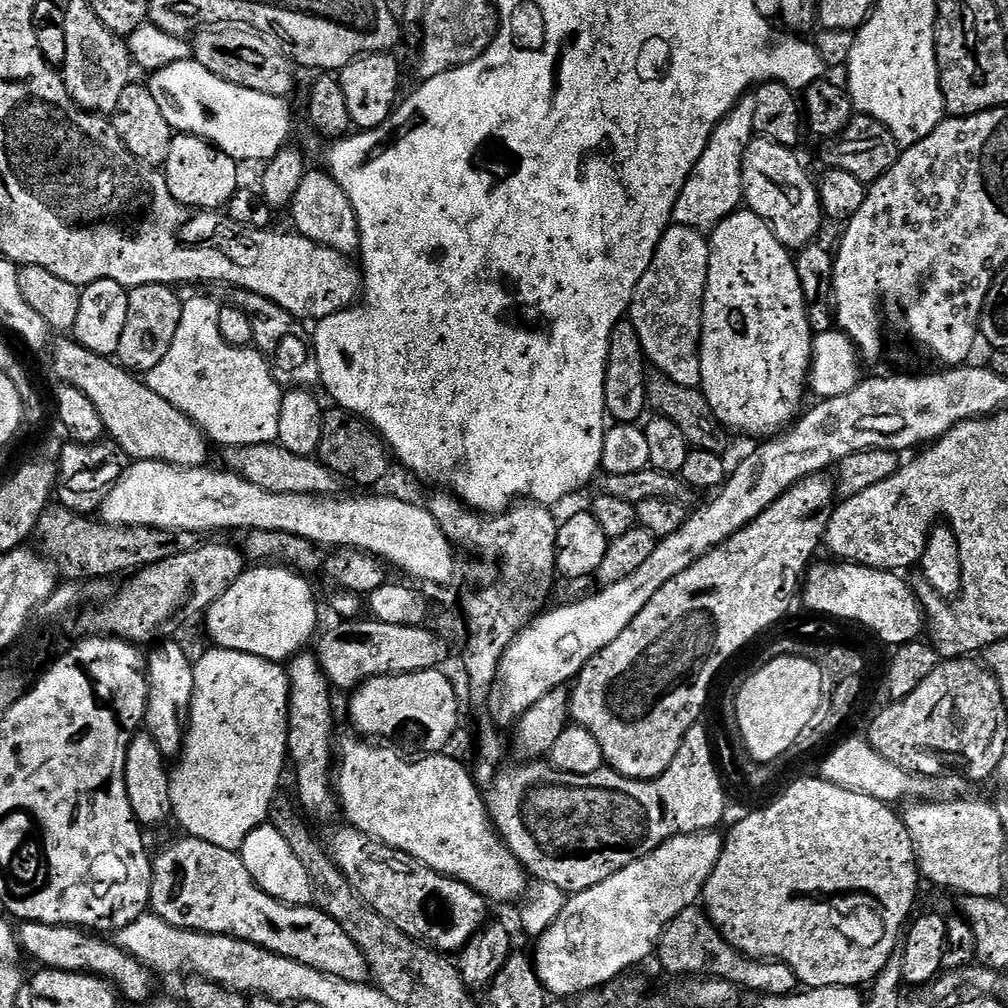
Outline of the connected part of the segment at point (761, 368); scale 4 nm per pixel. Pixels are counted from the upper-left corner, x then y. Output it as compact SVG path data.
M733 212L710 232L710 266L700 335L700 388L720 423L733 433L760 436L756 438L772 438L783 433L805 407L813 339L793 253L778 242L772 227L758 213Z

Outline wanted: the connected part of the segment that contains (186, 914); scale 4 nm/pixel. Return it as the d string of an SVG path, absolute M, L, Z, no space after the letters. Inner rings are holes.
M193 836L183 839L170 845L165 852L160 852L157 856L155 853L152 860L150 908L155 915L160 916L170 926L186 928L189 932L209 932L215 936L249 940L267 952L297 960L343 980L363 984L369 979L368 963L362 950L348 937L346 930L342 930L342 926L334 922L334 918L330 918L315 906L288 907L282 901L271 897L252 880L239 851L222 850L222 846L214 846Z

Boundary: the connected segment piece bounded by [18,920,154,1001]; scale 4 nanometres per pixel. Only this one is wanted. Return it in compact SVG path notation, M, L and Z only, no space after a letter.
M29 920L21 925L18 928L18 939L23 955L37 960L40 963L37 965L63 972L87 972L90 976L100 976L107 980L123 999L125 996L128 1000L147 1001L153 995L153 973L133 956L117 948L111 939L89 934L71 924L43 924Z

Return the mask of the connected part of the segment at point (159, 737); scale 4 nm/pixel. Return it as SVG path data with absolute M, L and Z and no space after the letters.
M160 642L146 656L148 674L148 709L144 715L143 727L147 735L154 738L158 750L166 758L172 758L181 751L176 744L176 725L183 723L191 708L194 686L194 664L192 658L176 642Z

